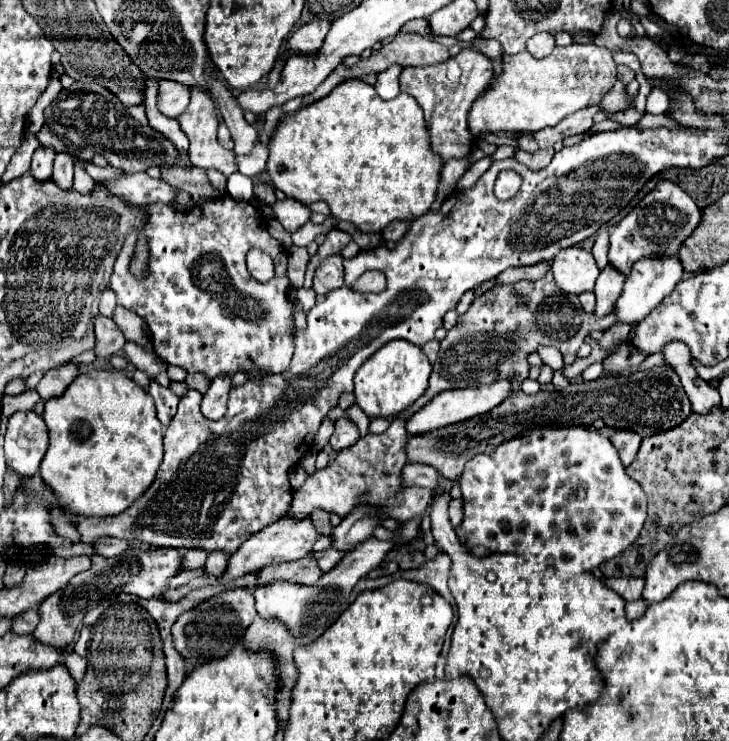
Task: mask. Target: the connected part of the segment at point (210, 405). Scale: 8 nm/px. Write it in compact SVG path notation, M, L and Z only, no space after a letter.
M216 377L216 381L210 383L210 389L202 399L202 415L206 419L218 421L226 413L230 387L232 387L232 377Z

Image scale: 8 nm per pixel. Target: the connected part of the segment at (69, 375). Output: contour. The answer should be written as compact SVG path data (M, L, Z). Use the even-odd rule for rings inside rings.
M72 361L60 365L60 367L50 369L50 371L40 379L40 383L36 385L36 391L40 393L42 401L46 401L46 399L50 399L50 397L56 397L56 395L62 395L64 389L76 379L78 371L80 371L78 365L72 363Z

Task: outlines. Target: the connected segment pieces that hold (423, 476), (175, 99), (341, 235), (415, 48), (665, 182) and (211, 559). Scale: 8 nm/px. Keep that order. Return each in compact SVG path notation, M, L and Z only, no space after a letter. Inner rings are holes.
M408 463L402 473L402 485L404 487L428 487L436 489L438 485L438 471L430 465L420 463Z
M160 81L158 89L158 109L166 117L180 117L190 101L190 89L176 81Z
M334 229L334 231L330 231L328 235L326 235L326 241L318 247L318 251L316 251L316 255L314 257L310 257L310 263L308 263L308 269L306 269L306 281L304 281L304 289L312 289L312 275L314 275L314 269L316 269L316 265L322 261L322 259L326 259L326 257L330 257L330 255L336 255L336 253L340 253L344 247L346 247L346 241L350 243L350 235L346 235L346 231L340 231L340 229Z
M398 33L392 43L384 45L384 47L378 49L378 51L374 51L370 57L360 59L356 65L352 65L352 67L348 67L348 65L338 65L338 67L324 79L324 85L320 85L320 89L316 89L316 93L312 93L312 95L308 95L308 97L304 99L304 105L322 99L322 97L328 95L338 83L342 83L342 81L346 81L346 79L362 79L362 77L368 75L368 73L382 73L384 69L388 69L388 67L394 65L394 63L398 63L398 65L402 65L402 67L408 67L408 65L436 65L436 63L444 63L444 61L448 61L448 59L450 59L450 53L448 53L448 49L446 49L444 45L440 45L440 43L436 43L436 41L430 41L430 39L424 39L424 37L420 37L420 35L402 35L402 33Z
M662 179L620 223L610 227L610 263L628 275L632 263L646 255L678 255L682 241L696 229L698 223L700 209L694 199L670 179Z
M212 551L208 553L208 561L206 561L206 573L222 577L224 569L228 567L228 555L220 553L220 551Z

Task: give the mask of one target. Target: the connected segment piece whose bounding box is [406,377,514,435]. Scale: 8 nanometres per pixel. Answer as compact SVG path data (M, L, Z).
M508 377L508 379L494 381L492 385L478 385L478 387L468 387L468 389L450 389L450 391L438 393L428 405L424 405L418 413L414 413L414 415L408 419L406 429L408 429L410 435L418 435L418 433L428 433L428 431L432 431L432 429L446 427L446 425L452 425L452 423L466 421L466 419L470 419L470 417L488 413L488 411L492 411L496 405L500 405L500 401L504 401L506 397L510 397L510 395L514 393L512 385L514 385L514 377Z

